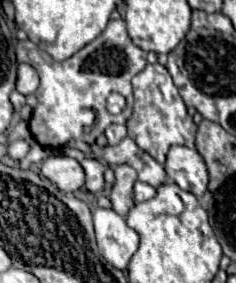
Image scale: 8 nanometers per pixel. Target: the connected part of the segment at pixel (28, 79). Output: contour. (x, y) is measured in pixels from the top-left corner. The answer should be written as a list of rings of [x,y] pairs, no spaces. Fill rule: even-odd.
[[[18,64],[18,80],[16,80],[16,90],[26,94],[36,92],[38,88],[38,74],[30,64]]]

